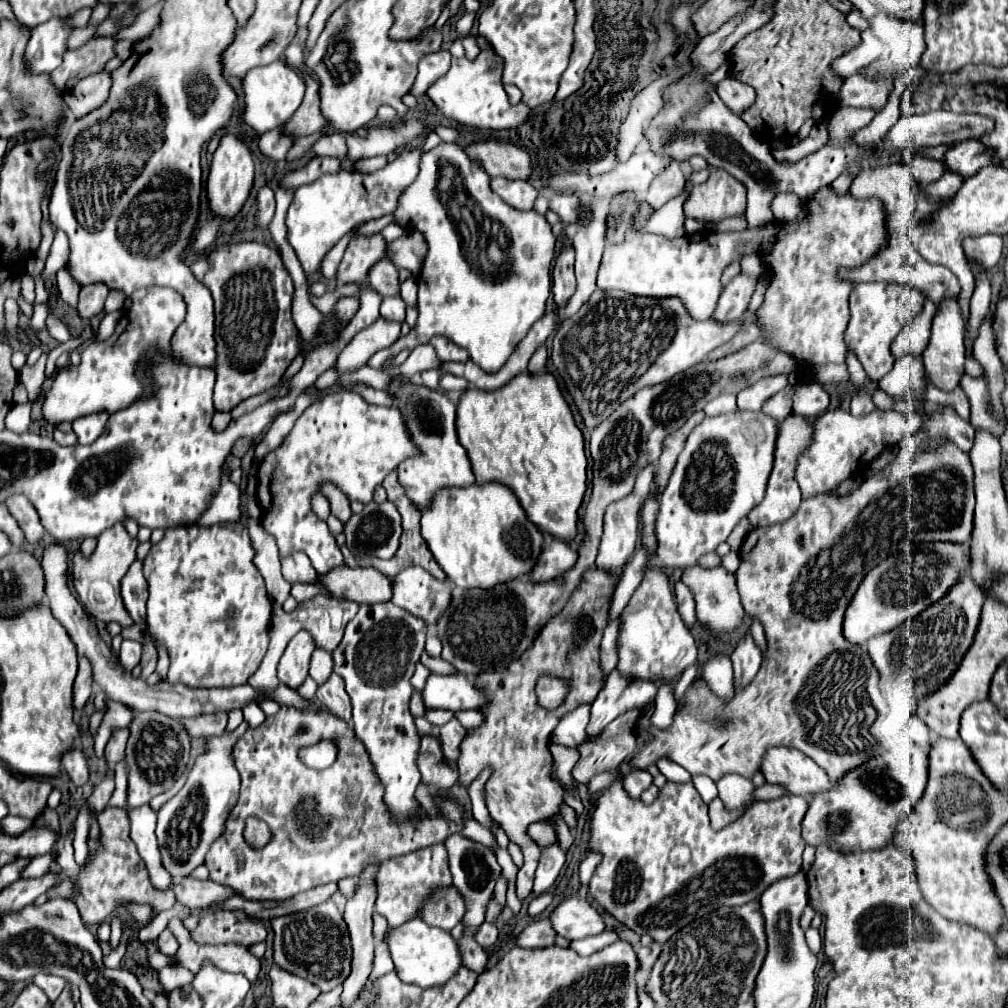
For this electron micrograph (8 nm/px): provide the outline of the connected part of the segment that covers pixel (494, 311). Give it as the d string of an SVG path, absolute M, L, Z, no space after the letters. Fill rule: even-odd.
M442 142L420 154L420 172L416 180L404 188L396 212L392 212L396 224L420 230L428 242L428 254L418 280L418 320L406 336L400 336L396 346L376 352L368 360L368 366L384 368L384 364L398 352L428 344L432 336L444 336L466 348L470 358L484 372L498 372L514 352L516 344L528 334L532 324L544 316L546 300L550 296L556 236L538 212L520 212L504 204L504 200L490 190L488 180L490 176L480 166L480 160L472 160L460 144Z

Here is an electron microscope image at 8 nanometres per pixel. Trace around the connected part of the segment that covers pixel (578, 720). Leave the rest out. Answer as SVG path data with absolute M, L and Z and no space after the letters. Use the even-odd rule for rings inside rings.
M588 704L574 708L572 712L568 712L560 720L558 728L552 732L552 742L576 748L580 742L586 740L584 728L588 726L588 720L590 720L590 706Z

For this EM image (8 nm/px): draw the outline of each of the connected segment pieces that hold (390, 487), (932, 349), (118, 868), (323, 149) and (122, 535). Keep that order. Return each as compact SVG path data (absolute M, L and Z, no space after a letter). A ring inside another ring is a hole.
M392 472L388 478L384 478L382 486L386 486L388 500L390 500L392 504L396 504L398 512L402 514L402 540L400 540L400 548L398 548L398 552L396 552L396 556L394 556L392 560L380 560L380 558L358 558L358 566L372 566L372 568L380 570L382 574L386 574L388 578L392 578L392 576L396 576L400 570L418 564L418 566L422 566L424 570L428 570L434 578L438 578L438 580L446 580L444 572L440 572L440 566L436 564L432 552L428 550L426 540L420 536L420 516L422 516L422 512L420 512L420 510L412 504L412 500L408 500L408 496L404 494L404 488L402 488L402 484L398 482L396 472Z
M944 300L940 304L938 316L932 320L932 336L930 336L930 344L922 354L924 366L932 376L932 382L942 388L942 390L952 390L954 386L958 386L962 374L964 374L964 356L966 356L966 348L964 348L964 320L960 314L960 306L958 300Z
M106 808L98 816L100 824L100 844L94 856L86 860L86 864L80 868L80 874L76 880L70 880L66 876L60 878L56 888L52 892L46 892L48 900L60 896L72 900L80 908L80 916L86 926L100 924L108 916L114 914L122 904L148 904L154 912L170 910L176 900L172 892L158 892L152 888L148 880L148 872L144 868L144 862L140 860L136 846L130 838L130 820L128 812L124 808Z
M328 132L320 136L320 140L310 148L314 154L324 154L324 156L346 156L346 138L342 132Z
M114 524L112 528L104 530L98 536L98 546L94 550L94 554L86 560L80 552L76 556L72 556L72 580L74 580L74 588L80 596L80 602L84 604L84 608L90 612L90 616L94 616L100 622L118 622L124 628L132 626L132 618L126 614L126 608L122 604L122 596L120 596L120 580L122 576L128 572L130 564L136 560L136 546L138 540L130 538L124 524Z

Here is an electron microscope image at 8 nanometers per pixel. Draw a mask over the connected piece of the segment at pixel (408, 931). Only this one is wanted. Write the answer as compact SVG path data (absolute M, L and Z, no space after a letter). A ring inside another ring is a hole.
M410 920L398 926L388 936L388 944L390 944L390 954L398 970L398 976L404 982L416 984L420 988L444 986L462 968L462 954L460 954L458 940L454 940L450 932L442 928L432 928L422 920Z

